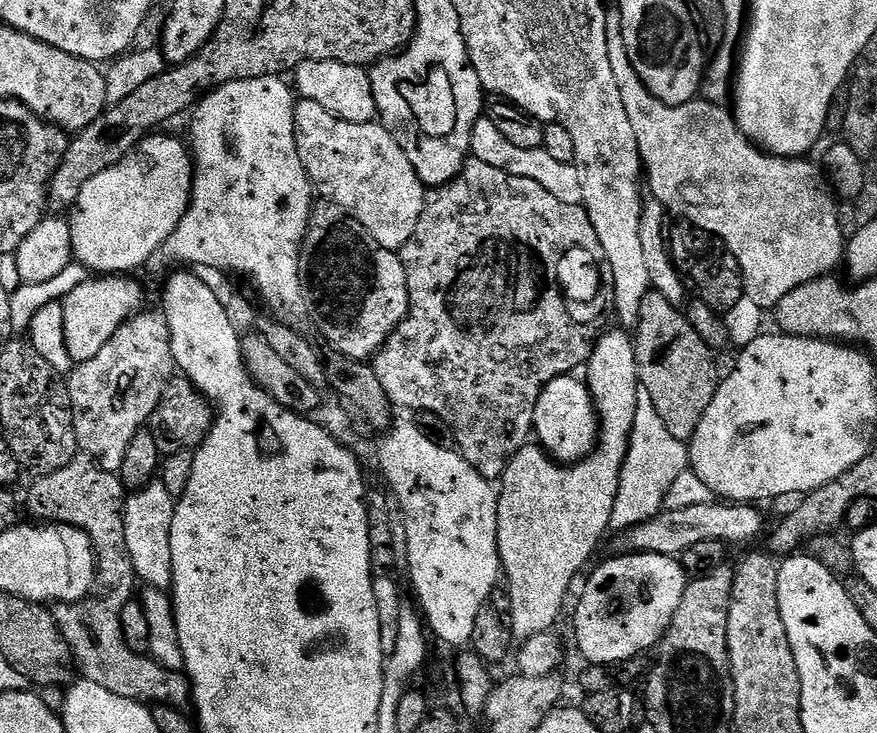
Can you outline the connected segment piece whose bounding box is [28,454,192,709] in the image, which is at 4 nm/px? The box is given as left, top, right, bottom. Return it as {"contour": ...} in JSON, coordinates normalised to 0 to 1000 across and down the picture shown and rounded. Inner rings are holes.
{"contour":[[[88,621],[71,641],[38,653],[32,671],[33,705],[46,712],[83,715],[95,720],[109,746],[112,801],[107,812],[88,824],[64,824],[64,853],[75,870],[87,899],[90,921],[135,947],[135,952],[156,955],[165,963],[194,960],[209,967],[219,954],[219,930],[210,917],[189,914],[172,894],[148,887],[139,859],[139,832],[153,817],[157,787],[144,742],[141,689],[144,667],[136,648],[114,637],[104,622]]]}

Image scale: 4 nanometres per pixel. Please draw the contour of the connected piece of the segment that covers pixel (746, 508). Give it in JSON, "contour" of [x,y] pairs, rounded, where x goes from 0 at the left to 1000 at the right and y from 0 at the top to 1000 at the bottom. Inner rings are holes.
{"contour":[[[813,685],[800,690],[782,690],[782,696],[757,697],[743,709],[732,712],[701,733],[702,749],[707,756],[745,753],[756,759],[775,761],[787,746],[798,739],[819,739],[829,745],[853,742],[871,726],[871,704],[865,692],[838,685]]]}

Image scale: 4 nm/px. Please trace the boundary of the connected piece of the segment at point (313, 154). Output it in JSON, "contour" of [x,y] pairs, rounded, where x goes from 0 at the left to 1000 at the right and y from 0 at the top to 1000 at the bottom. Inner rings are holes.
{"contour":[[[343,135],[338,143],[338,192],[342,201],[342,214],[356,255],[365,262],[371,274],[384,278],[390,288],[403,295],[424,323],[437,336],[455,341],[470,321],[479,302],[486,271],[486,252],[472,232],[468,216],[454,199],[454,194],[442,181],[437,169],[405,169],[382,158],[376,150],[368,149],[363,139]]]}

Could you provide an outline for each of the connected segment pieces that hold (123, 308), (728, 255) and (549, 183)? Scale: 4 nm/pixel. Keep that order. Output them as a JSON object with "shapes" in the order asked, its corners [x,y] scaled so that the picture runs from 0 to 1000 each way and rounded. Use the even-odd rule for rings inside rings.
{"shapes":[[[[119,374],[113,379],[103,379],[89,390],[89,396],[80,396],[80,401],[73,405],[73,438],[75,439],[75,469],[80,477],[80,486],[84,494],[101,491],[130,461],[132,452],[138,447],[149,431],[155,430],[165,419],[164,398],[151,383],[151,379],[143,379],[137,374]]],[[[775,303],[771,312],[764,317],[764,337],[766,356],[786,383],[794,386],[798,397],[797,408],[818,427],[826,428],[831,420],[840,416],[848,401],[848,375],[844,367],[842,352],[830,340],[829,333],[811,317],[794,311],[783,303]]],[[[550,161],[540,172],[537,211],[544,218],[554,221],[554,226],[568,226],[568,232],[577,232],[577,237],[586,237],[613,248],[613,254],[627,259],[627,265],[632,265],[636,276],[659,280],[666,277],[666,241],[657,224],[636,221],[624,209],[621,201],[586,199],[586,194],[582,194],[582,188],[577,188],[577,183],[572,183],[572,177],[568,177],[568,172],[563,172],[563,166],[559,162]]]]}

